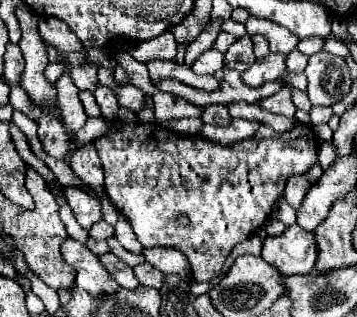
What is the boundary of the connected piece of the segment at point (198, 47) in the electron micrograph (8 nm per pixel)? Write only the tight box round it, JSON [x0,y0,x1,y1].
[184,20,224,66]

